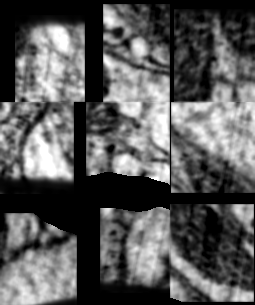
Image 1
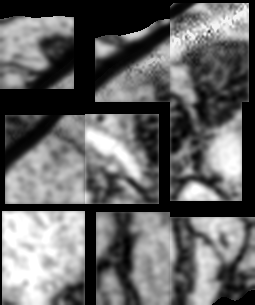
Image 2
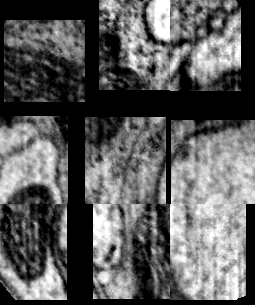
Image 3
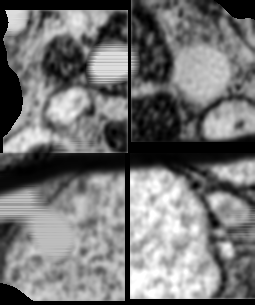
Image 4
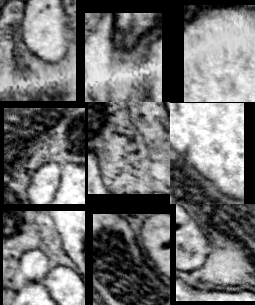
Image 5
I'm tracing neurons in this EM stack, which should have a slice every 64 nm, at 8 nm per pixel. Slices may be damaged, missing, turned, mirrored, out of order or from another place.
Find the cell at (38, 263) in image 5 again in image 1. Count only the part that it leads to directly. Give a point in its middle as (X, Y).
(127, 169)

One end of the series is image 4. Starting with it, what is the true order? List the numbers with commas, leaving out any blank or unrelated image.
4, 2, 1, 3, 5

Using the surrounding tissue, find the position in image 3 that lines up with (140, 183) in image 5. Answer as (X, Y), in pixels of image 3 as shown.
(97, 200)

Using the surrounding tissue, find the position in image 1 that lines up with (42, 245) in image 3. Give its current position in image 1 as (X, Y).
(238, 249)

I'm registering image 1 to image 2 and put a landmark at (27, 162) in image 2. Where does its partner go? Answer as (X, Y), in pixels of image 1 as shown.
(229, 133)

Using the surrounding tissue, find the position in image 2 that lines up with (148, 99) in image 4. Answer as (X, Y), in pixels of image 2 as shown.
(178, 103)

